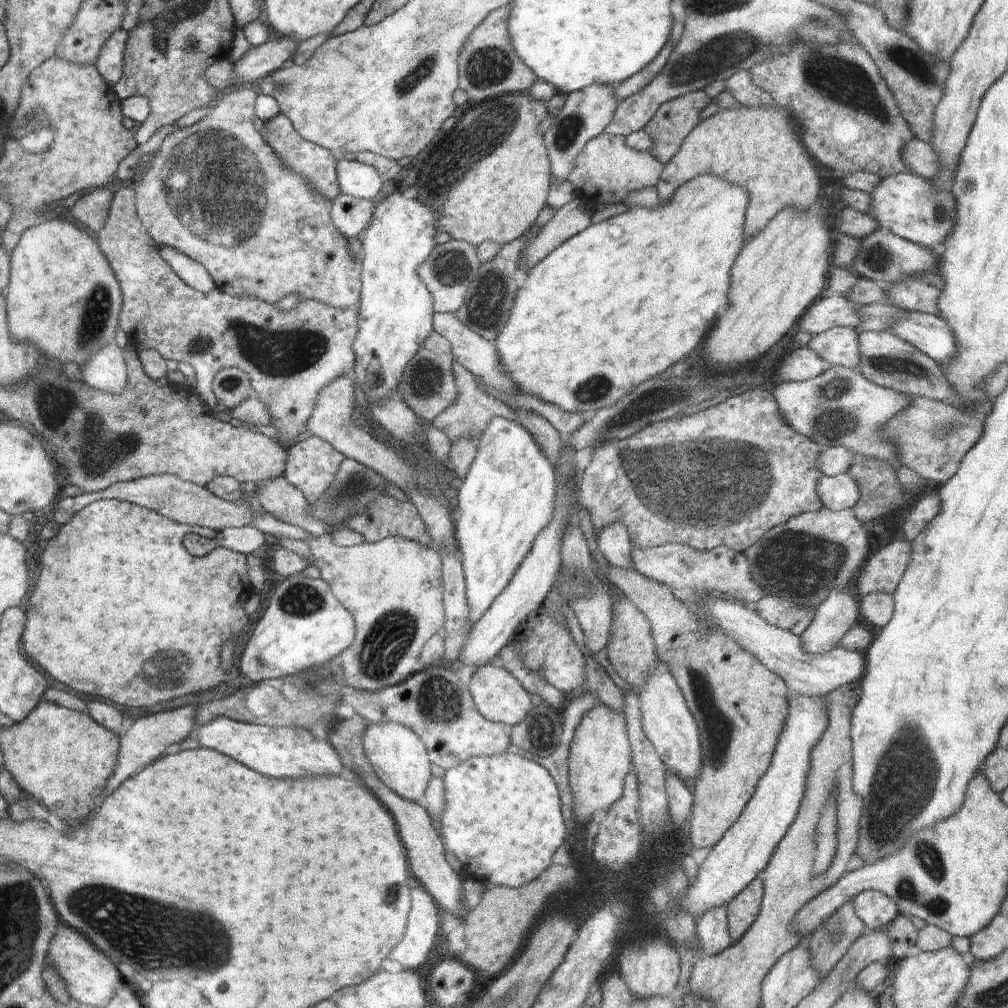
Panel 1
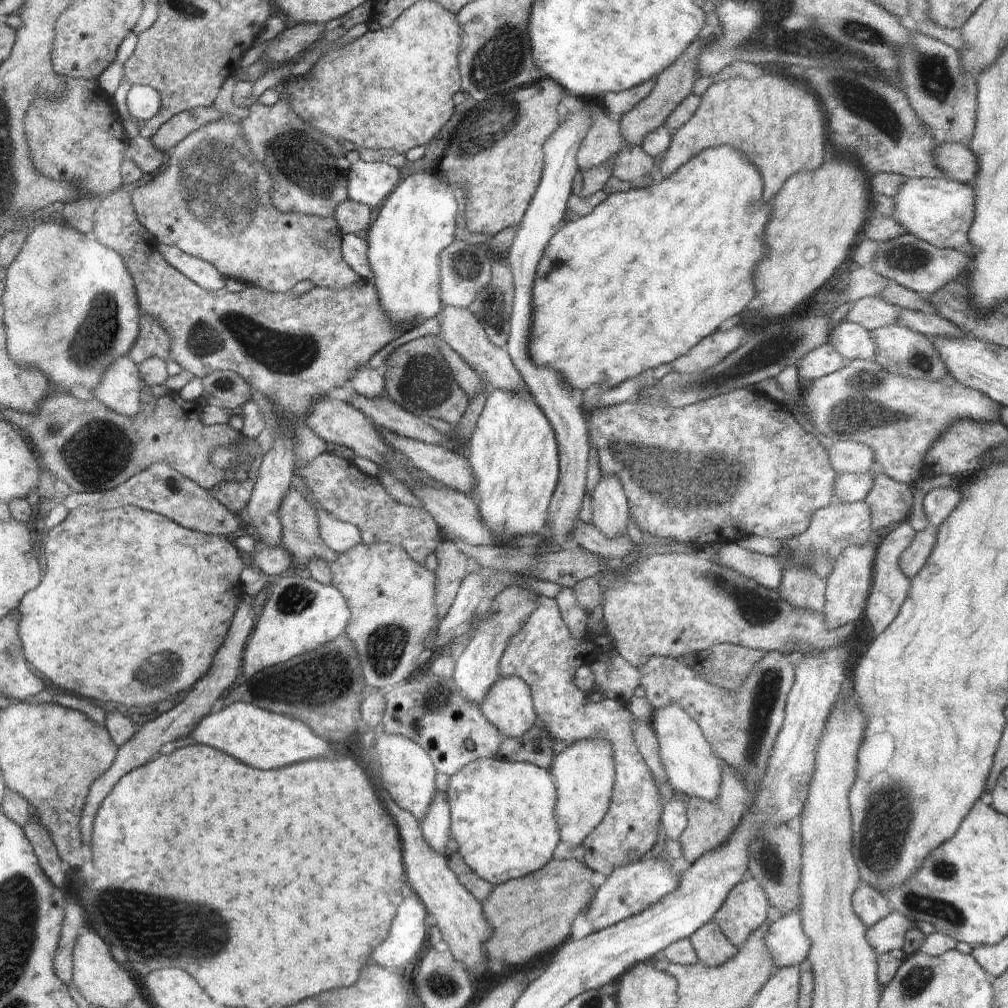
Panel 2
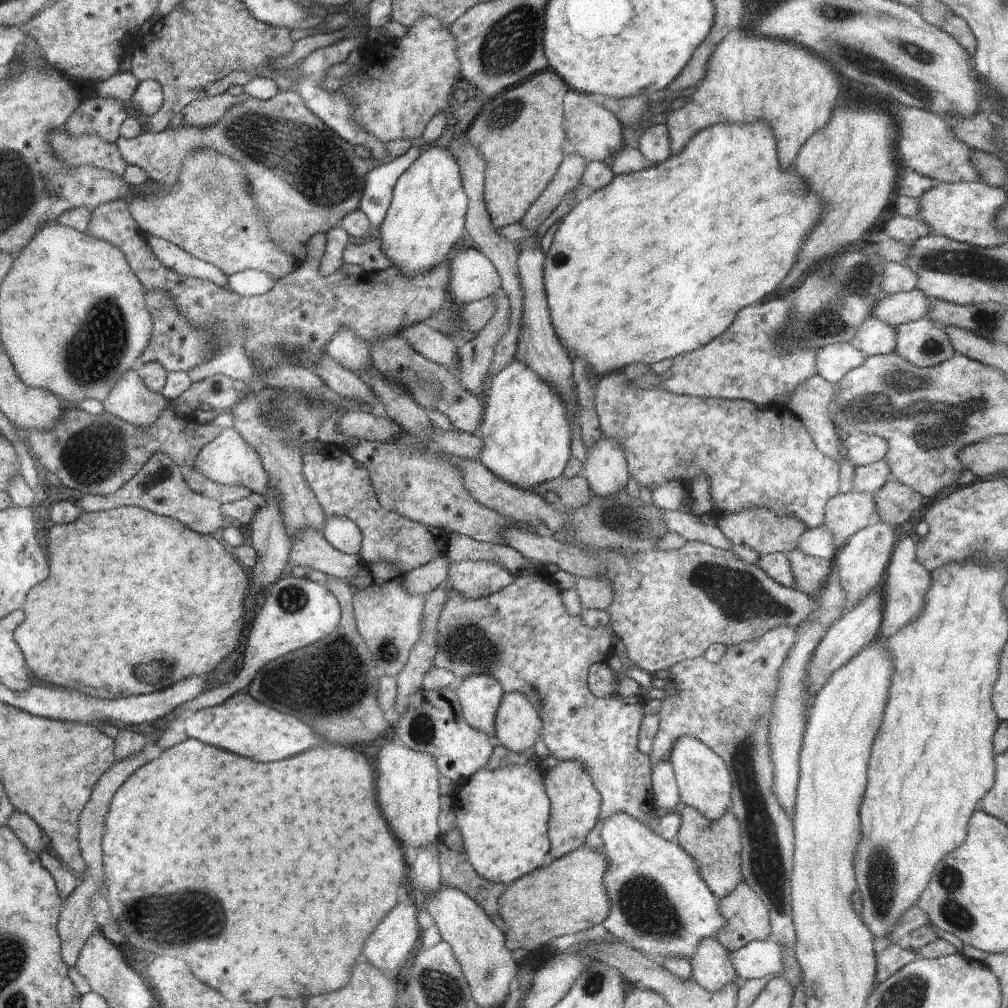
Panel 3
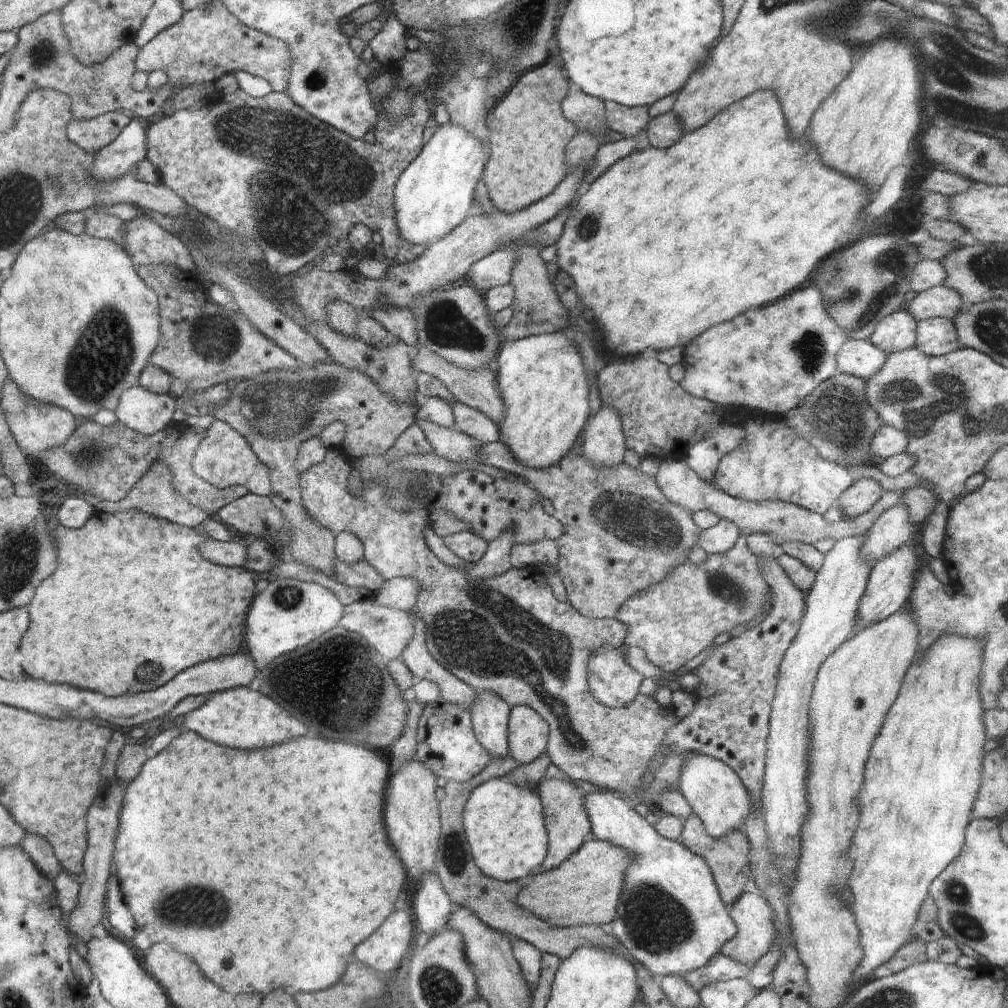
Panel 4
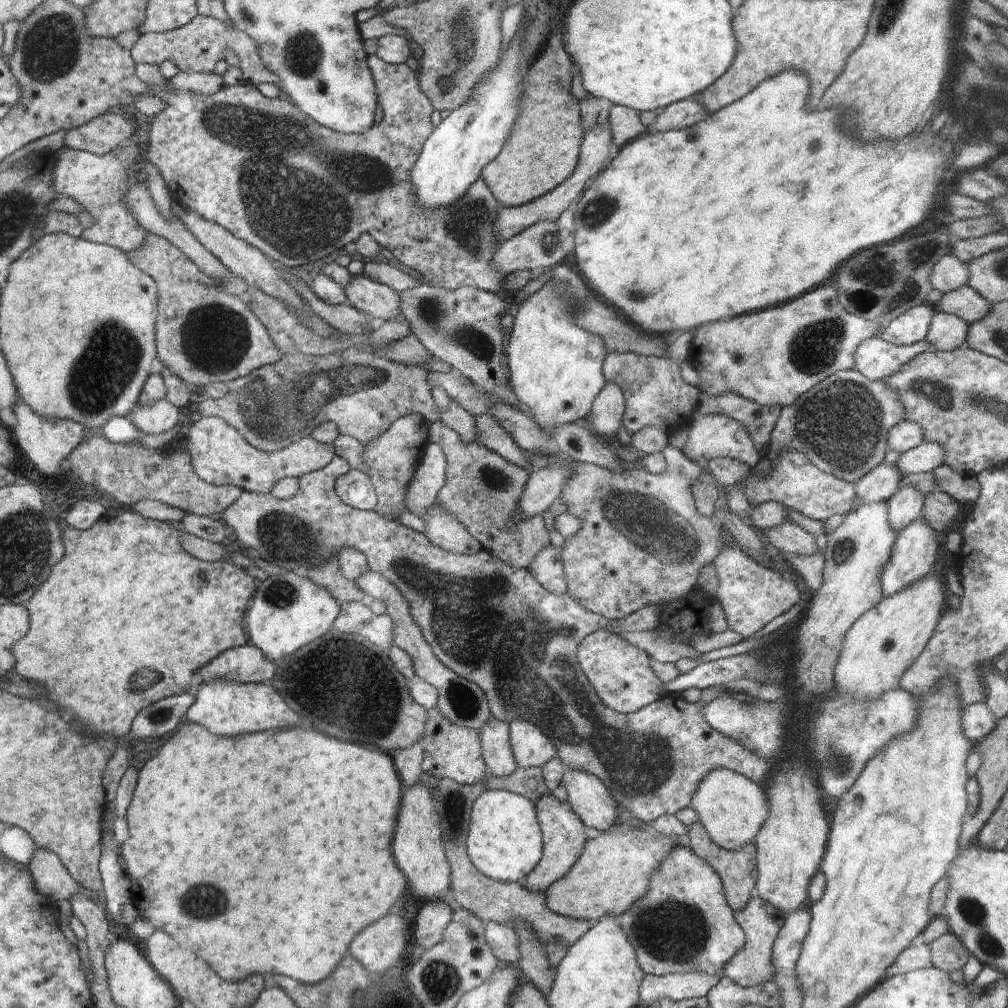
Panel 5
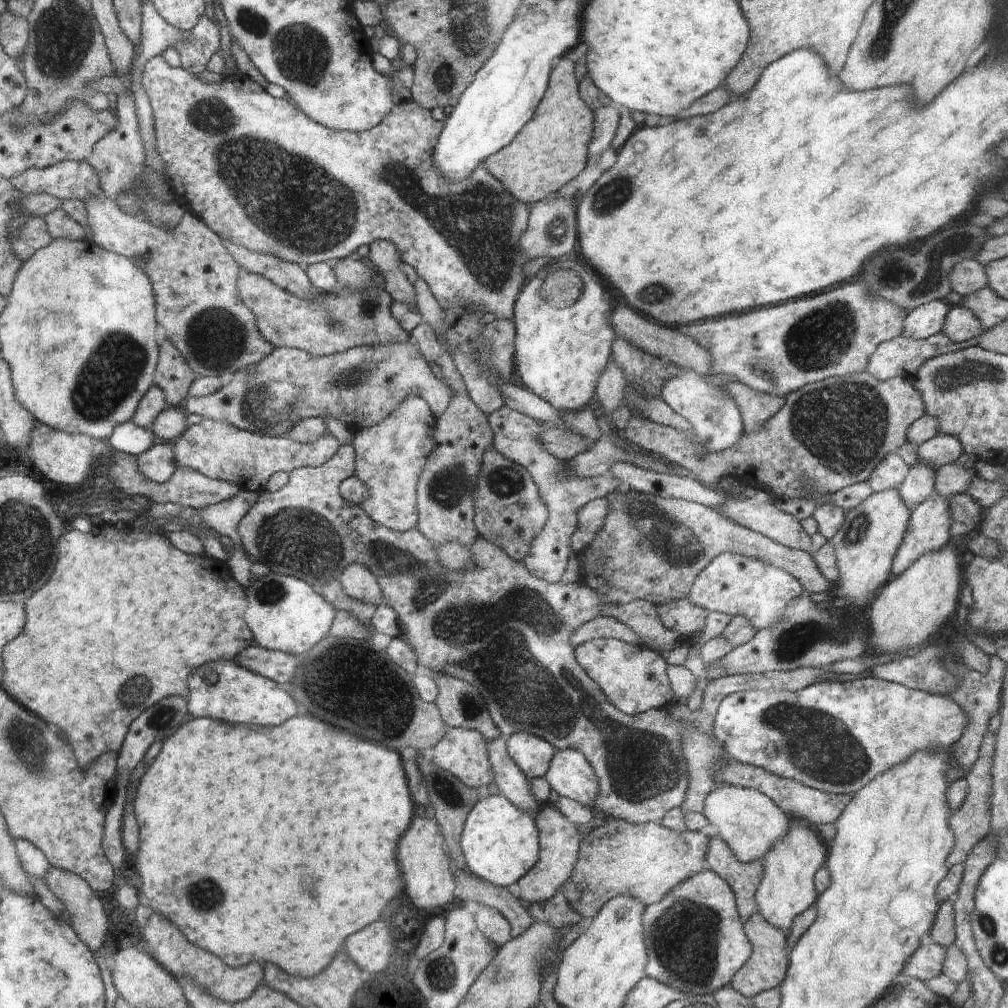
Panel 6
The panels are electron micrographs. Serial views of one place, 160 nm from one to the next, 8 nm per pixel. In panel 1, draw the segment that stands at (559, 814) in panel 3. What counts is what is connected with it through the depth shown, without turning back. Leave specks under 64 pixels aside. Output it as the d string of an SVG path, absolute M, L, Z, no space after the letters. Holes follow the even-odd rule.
M598 701L581 715L569 752L569 784L574 801L574 819L585 823L594 812L610 806L624 794L626 776L631 772L632 742L622 711Z

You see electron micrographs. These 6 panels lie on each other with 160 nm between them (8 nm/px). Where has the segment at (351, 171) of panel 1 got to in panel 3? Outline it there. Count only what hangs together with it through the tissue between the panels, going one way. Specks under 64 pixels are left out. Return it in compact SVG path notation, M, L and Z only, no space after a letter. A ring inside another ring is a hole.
M415 142L404 155L388 163L376 165L364 177L364 190L361 192L360 209L368 217L369 223L378 228L389 209L393 188L400 175L428 147L424 142Z

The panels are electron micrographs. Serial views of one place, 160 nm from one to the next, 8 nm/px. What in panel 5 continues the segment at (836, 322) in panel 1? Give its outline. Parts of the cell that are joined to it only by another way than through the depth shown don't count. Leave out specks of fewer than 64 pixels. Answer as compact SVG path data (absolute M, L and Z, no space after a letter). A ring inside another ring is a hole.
M966 284L944 293L940 300L932 306L936 308L936 312L959 316L969 325L987 315L990 304L970 285Z

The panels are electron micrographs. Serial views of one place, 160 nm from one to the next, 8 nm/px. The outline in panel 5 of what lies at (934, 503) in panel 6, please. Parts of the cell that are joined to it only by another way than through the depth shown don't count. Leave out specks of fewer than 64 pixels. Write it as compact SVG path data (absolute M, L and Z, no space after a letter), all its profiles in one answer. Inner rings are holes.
M922 518L903 528L895 538L890 558L881 574L883 598L891 597L914 583L934 574L934 562L938 556L938 544L935 530Z

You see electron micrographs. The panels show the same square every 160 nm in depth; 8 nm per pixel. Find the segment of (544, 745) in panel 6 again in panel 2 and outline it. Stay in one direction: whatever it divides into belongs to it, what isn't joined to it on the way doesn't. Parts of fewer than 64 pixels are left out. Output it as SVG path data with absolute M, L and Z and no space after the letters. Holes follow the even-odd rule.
M500 676L481 700L485 716L504 737L519 737L538 721L532 689L516 676Z

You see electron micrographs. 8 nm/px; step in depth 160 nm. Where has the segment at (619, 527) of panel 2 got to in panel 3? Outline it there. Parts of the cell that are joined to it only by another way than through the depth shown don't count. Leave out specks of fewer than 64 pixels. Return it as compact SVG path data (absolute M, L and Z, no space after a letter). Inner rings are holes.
M602 435L587 452L586 461L581 466L591 492L599 497L613 497L626 490L630 480L626 459L619 444Z

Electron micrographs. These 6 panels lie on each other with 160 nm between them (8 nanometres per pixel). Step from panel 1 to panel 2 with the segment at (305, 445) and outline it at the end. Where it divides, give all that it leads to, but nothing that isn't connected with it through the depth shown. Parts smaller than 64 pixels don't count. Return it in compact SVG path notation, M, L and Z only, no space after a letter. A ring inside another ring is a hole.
M324 451L310 462L301 462L298 474L310 490L314 504L338 520L359 528L362 543L394 541L402 545L417 563L423 564L429 554L436 551L442 532L434 517L422 507L402 504L378 482L378 478L364 476L348 460Z

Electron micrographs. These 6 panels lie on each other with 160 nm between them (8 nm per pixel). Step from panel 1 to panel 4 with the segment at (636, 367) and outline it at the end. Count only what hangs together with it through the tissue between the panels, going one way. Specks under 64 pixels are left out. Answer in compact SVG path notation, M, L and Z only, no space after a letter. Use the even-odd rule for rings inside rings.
M758 91L726 107L697 131L684 133L673 147L667 149L651 147L629 154L616 162L610 162L611 167L599 174L599 178L590 183L589 190L578 198L578 204L573 207L571 217L566 220L562 234L556 242L555 262L559 270L564 270L572 278L576 286L575 290L578 292L578 306L579 308L584 306L593 324L596 324L599 329L600 340L604 340L609 352L625 358L636 354L641 356L651 348L661 351L674 347L684 348L710 327L728 323L734 316L742 314L748 308L762 308L762 304L776 302L782 296L790 294L792 290L800 288L806 280L812 280L812 274L818 262L821 263L822 259L834 250L846 248L844 245L852 232L860 229L856 226L856 218L870 202L867 189L859 180L842 173L838 174L835 170L824 166L820 155L807 140L809 128L802 139L792 142L781 106L774 92ZM756 154L762 154L764 160L756 160ZM762 178L764 178L764 184L762 184ZM690 266L700 266L700 268L690 268Z

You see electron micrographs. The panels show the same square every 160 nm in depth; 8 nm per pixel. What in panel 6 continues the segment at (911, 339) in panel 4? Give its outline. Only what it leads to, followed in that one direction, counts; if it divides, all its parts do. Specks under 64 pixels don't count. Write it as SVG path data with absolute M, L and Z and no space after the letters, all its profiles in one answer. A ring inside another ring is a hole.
M942 299L933 300L911 309L903 320L900 336L925 339L940 333L950 307L952 306Z

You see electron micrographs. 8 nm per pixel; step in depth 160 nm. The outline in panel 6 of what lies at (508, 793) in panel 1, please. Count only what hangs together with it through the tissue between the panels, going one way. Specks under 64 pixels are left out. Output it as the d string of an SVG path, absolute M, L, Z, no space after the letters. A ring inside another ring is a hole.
M490 795L480 799L467 814L460 846L465 856L466 864L472 874L498 887L514 888L519 878L522 878L539 859L539 836L536 822L528 816L525 810L510 802L504 795Z

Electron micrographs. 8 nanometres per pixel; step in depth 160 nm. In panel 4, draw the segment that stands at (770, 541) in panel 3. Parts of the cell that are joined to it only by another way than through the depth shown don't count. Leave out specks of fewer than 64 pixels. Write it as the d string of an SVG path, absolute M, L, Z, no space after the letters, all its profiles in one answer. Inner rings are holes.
M666 458L660 463L655 477L656 484L669 501L684 507L690 514L709 510L721 519L733 522L744 538L754 532L768 534L778 548L784 543L798 541L813 545L821 538L832 537L836 540L844 537L864 537L885 510L900 502L904 491L884 491L872 508L856 518L843 516L838 522L829 523L821 514L784 501L747 501L718 490L713 484L703 481L682 459Z

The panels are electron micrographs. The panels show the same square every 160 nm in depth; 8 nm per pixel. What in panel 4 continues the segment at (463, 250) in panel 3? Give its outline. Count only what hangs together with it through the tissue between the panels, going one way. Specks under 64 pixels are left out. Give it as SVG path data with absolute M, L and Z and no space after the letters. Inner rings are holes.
M498 249L477 260L469 270L465 281L482 294L494 287L507 285L512 278L515 260L515 249L510 251Z

